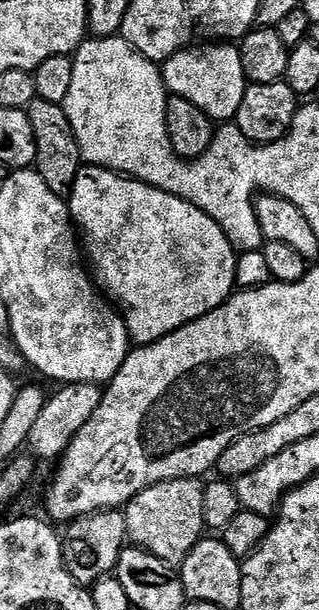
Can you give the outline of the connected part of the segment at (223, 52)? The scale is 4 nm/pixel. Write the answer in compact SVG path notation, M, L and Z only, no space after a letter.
M193 45L164 60L162 74L164 86L168 88L172 95L186 97L186 101L198 105L198 109L205 111L214 121L235 120L238 109L242 105L242 97L250 85L247 75L243 71L240 48L236 45Z

